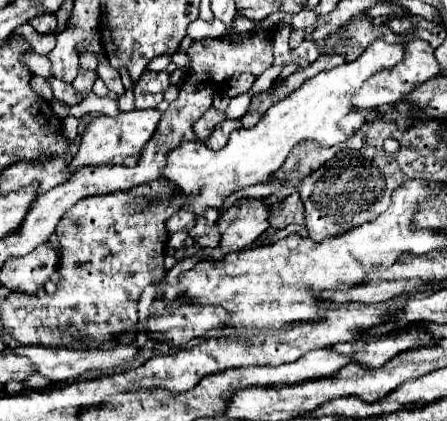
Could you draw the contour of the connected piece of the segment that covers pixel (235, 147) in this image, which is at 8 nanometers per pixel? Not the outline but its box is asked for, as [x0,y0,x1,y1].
[163,41,405,213]

